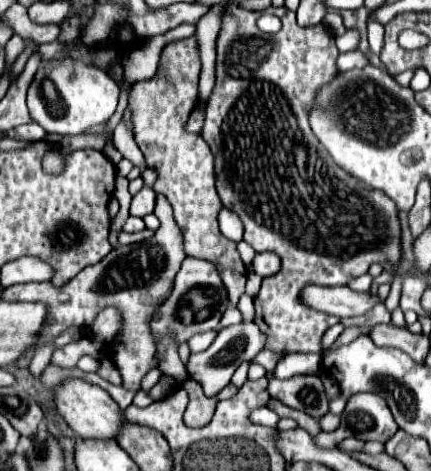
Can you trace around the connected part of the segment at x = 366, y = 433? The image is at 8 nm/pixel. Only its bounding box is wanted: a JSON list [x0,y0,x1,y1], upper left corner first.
[316,394,398,448]

